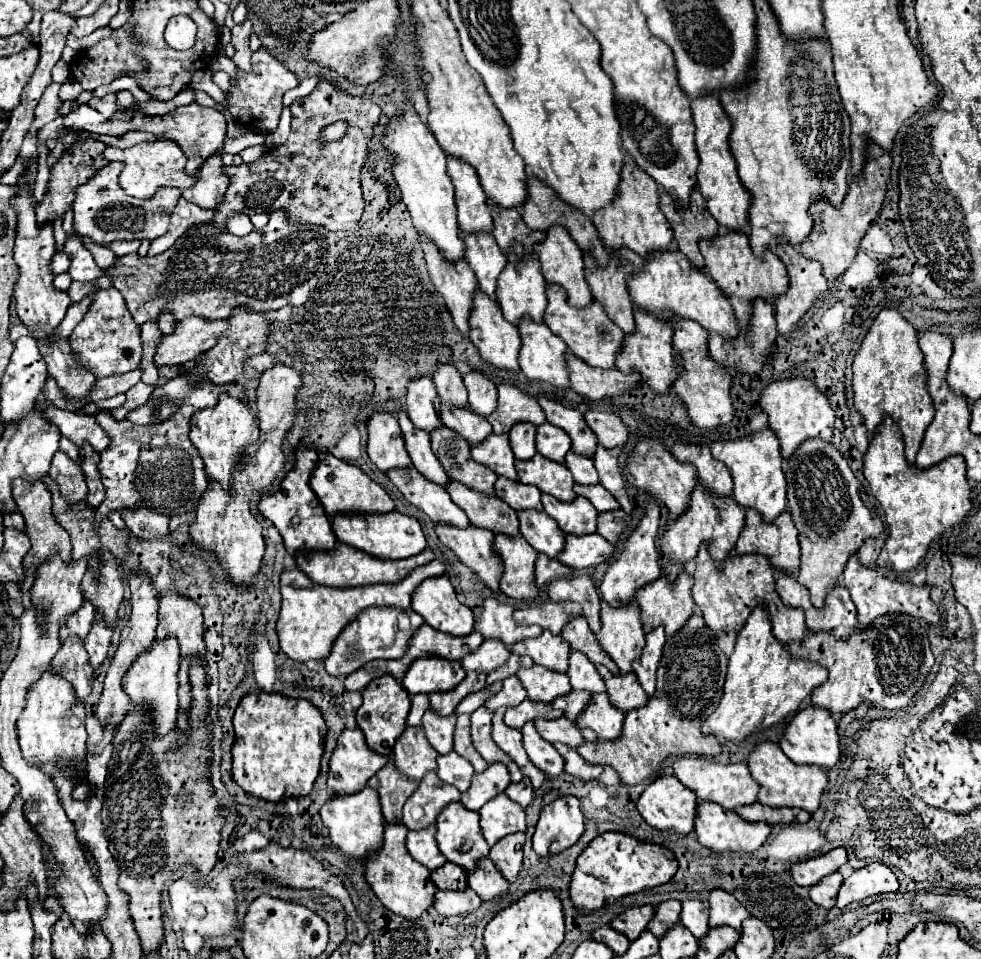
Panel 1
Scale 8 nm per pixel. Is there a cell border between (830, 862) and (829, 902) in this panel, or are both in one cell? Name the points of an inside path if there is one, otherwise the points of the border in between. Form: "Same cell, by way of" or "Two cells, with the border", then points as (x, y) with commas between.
Two cells, with the border (810, 888), (813, 887), (813, 885), (819, 883), (821, 879), (824, 879), (825, 877), (828, 877), (830, 874), (839, 871)

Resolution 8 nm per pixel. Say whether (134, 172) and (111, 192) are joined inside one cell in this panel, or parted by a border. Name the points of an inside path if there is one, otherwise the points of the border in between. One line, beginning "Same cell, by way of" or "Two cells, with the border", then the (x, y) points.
Two cells, with the border (110, 162), (122, 161), (124, 167), (119, 175), (119, 183), (125, 190), (125, 193), (134, 198), (149, 199), (162, 186), (173, 186), (182, 190)

